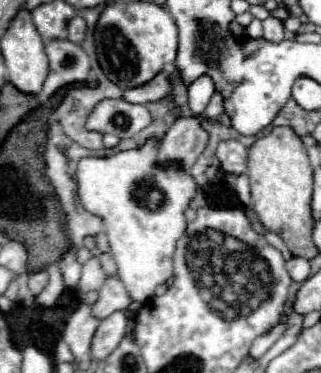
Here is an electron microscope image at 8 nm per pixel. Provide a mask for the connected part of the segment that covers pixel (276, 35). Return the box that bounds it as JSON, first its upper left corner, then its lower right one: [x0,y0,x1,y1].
[263,17,283,43]

